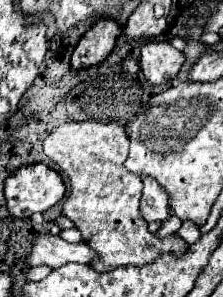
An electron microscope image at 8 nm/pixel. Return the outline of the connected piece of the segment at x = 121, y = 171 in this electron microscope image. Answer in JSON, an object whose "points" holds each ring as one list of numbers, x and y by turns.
{"points":[[70,121,44,139,44,153,68,175,72,185,64,199,64,215,76,223,84,243,98,253,98,261,92,265,98,271,112,271,122,265,142,267,164,253,178,253,180,257,190,249,178,233,160,239,148,231,148,223,140,213,142,179,130,175,124,167,128,147,130,139,118,123]]}

